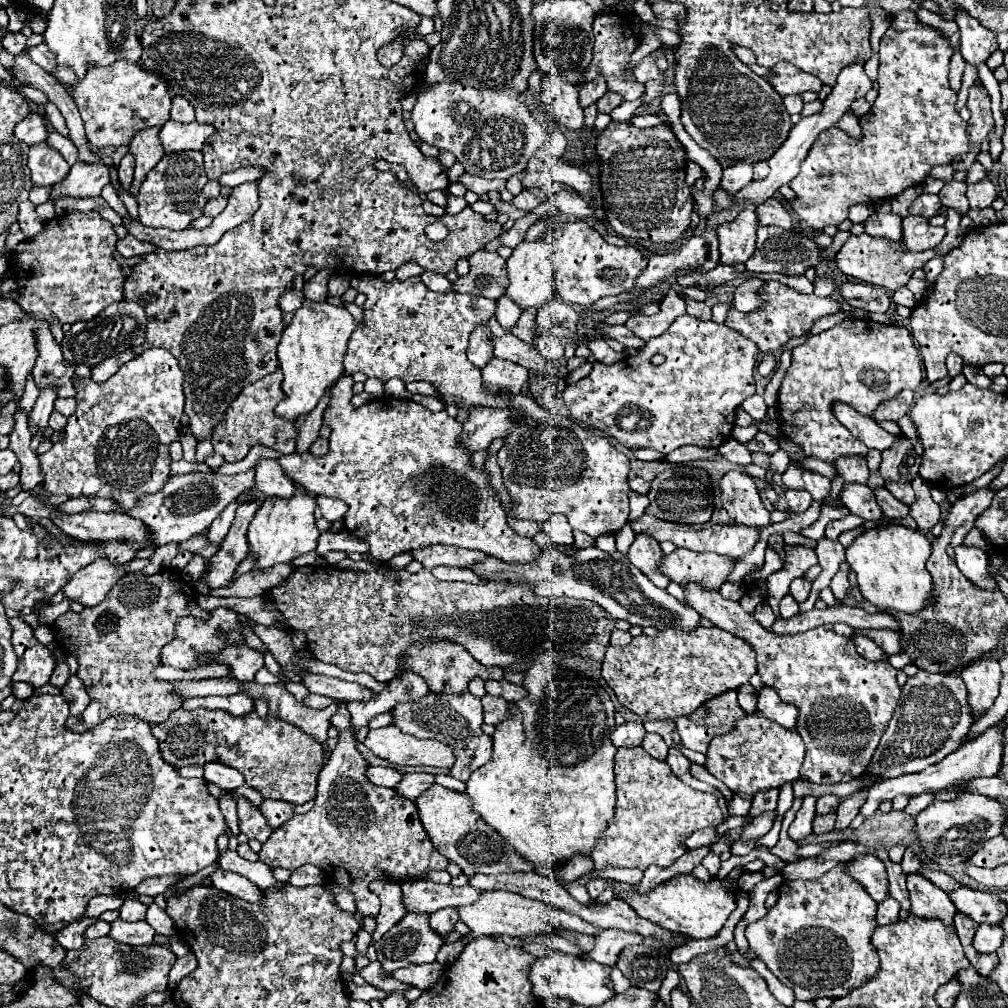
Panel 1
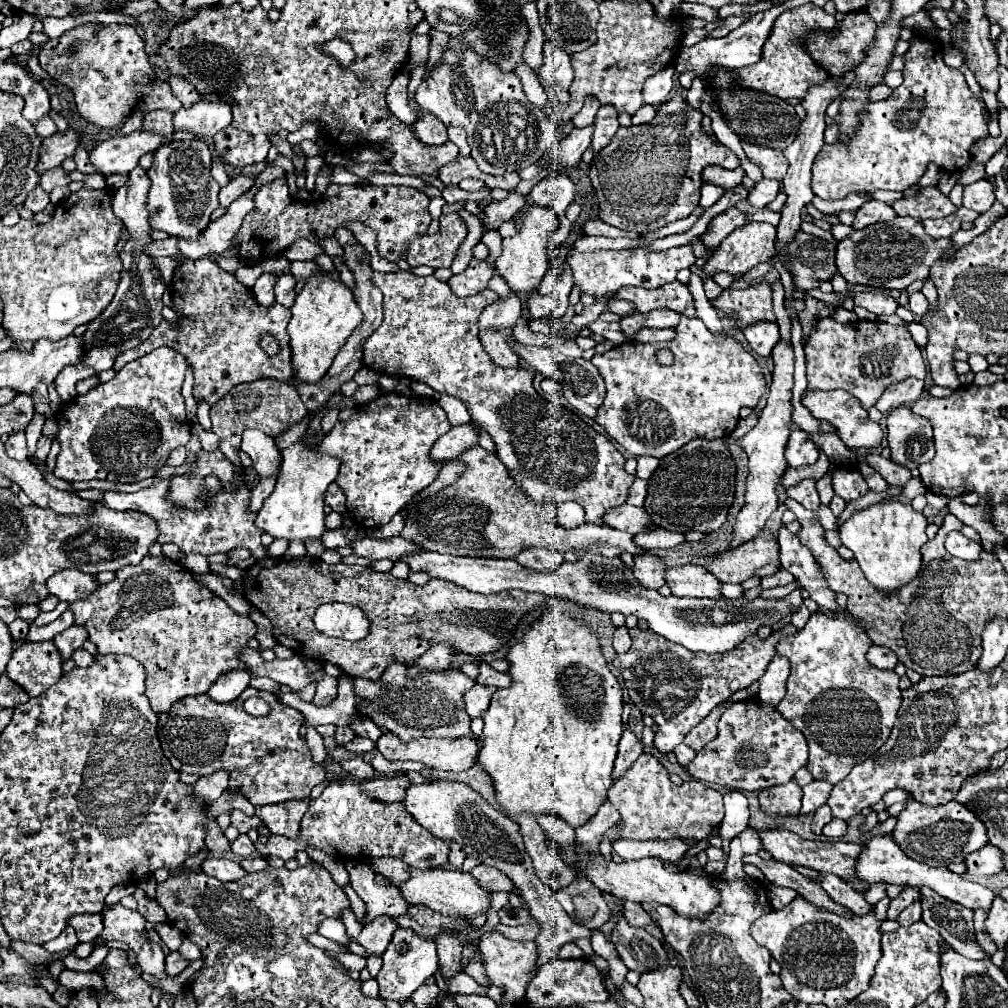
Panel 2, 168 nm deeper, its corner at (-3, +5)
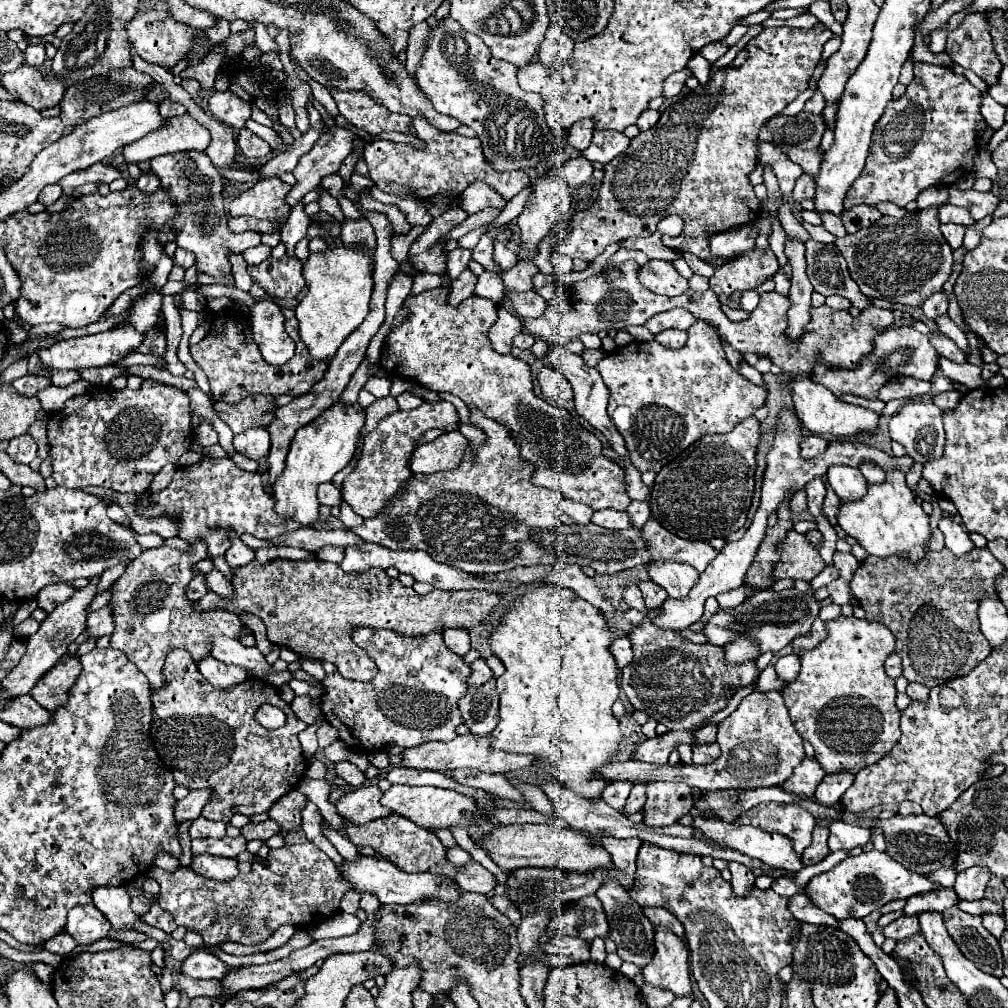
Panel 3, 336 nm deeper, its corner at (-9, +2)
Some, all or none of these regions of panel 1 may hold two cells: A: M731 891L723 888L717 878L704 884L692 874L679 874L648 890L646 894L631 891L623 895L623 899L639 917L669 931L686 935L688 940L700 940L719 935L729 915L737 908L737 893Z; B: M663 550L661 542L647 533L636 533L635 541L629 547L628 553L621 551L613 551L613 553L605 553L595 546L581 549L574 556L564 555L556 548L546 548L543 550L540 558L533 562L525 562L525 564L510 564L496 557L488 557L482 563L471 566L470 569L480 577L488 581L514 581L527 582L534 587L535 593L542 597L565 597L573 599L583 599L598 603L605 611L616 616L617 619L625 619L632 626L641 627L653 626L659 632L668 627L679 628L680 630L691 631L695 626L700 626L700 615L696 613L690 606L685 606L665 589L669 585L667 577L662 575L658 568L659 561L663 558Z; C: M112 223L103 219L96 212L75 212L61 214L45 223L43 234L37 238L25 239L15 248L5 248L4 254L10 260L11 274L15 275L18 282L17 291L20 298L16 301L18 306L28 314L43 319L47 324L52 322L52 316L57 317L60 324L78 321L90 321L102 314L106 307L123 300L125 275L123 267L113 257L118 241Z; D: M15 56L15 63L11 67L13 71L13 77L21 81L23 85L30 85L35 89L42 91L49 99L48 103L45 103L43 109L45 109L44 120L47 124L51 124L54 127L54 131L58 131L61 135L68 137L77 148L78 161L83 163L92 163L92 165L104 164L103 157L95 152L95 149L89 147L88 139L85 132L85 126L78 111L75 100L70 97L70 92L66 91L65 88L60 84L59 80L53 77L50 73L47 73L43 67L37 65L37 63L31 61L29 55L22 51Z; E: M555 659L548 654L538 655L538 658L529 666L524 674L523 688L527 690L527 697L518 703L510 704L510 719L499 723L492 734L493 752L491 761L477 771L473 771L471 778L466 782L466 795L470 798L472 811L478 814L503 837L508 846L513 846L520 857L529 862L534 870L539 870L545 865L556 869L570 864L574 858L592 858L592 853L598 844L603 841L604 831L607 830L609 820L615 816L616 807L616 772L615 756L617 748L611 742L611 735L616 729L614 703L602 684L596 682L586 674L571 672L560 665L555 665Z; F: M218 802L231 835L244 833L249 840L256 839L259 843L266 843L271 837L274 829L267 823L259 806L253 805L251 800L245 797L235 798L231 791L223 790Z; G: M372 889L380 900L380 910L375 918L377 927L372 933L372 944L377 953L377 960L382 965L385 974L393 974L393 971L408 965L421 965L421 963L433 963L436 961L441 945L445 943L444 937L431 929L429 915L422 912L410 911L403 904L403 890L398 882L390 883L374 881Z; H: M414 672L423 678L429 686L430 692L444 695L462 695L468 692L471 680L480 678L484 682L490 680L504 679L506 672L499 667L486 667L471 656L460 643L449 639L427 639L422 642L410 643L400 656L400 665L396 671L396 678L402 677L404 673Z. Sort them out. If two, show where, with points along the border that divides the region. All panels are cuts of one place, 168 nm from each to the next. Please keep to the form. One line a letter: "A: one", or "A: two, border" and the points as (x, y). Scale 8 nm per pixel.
A: one
B: two, border (628, 553), (628, 558), (654, 584), (664, 590)
C: one
D: two, border (49, 101), (54, 104), (64, 118), (68, 136)
E: one
F: two, border (236, 798), (237, 825), (241, 832)
G: two, border (407, 911), (390, 927), (372, 943)
H: one

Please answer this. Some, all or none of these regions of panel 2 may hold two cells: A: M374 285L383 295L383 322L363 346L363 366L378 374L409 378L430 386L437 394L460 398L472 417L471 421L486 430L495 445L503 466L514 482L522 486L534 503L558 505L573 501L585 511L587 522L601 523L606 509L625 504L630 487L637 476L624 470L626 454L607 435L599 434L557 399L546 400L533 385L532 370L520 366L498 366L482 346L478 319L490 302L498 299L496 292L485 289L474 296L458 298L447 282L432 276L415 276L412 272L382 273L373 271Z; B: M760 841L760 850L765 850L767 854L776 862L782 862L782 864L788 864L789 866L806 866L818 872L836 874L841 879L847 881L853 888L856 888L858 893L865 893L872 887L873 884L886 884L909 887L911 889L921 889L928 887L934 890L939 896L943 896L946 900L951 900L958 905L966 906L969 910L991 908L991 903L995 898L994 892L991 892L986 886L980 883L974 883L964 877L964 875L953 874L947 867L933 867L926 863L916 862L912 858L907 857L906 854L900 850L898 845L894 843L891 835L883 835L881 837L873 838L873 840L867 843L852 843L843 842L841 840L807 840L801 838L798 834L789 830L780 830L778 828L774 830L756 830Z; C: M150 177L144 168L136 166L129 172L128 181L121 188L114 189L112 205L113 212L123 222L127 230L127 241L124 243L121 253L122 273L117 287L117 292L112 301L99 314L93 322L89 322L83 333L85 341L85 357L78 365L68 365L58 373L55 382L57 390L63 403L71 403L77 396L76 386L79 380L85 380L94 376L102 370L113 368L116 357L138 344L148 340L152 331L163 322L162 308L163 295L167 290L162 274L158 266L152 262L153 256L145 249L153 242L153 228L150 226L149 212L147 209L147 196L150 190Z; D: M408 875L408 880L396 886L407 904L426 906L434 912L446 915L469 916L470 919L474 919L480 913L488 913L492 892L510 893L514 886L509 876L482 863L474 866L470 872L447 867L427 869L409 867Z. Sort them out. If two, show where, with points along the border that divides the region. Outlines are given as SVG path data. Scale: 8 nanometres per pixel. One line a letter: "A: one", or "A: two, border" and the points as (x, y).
A: one
B: two, border (863, 844), (854, 860), (853, 876), (859, 883), (856, 888)
C: one
D: two, border (468, 873), (482, 888), (491, 892)

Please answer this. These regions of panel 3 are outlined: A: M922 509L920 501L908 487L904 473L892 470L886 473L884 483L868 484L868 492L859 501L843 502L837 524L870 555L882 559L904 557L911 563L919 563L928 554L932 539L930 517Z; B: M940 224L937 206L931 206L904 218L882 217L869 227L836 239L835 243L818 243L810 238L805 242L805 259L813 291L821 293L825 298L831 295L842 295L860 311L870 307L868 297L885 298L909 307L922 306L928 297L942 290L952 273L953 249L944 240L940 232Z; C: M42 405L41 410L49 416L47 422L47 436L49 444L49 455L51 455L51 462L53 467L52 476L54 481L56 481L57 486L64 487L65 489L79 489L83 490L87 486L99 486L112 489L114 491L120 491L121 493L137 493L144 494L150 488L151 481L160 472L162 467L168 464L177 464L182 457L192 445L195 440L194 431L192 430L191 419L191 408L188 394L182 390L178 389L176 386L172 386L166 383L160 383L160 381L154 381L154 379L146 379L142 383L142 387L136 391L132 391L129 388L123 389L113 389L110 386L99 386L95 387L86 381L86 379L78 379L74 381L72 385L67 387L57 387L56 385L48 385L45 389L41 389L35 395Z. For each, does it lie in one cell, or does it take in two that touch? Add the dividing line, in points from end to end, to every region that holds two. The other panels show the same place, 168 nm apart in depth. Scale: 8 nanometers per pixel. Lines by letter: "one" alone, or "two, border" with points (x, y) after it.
A: one
B: two, border (835, 243), (835, 247), (844, 259), (851, 278), (857, 284), (859, 290), (867, 297)
C: two, border (93, 386), (81, 394), (73, 396), (62, 408), (48, 415)

